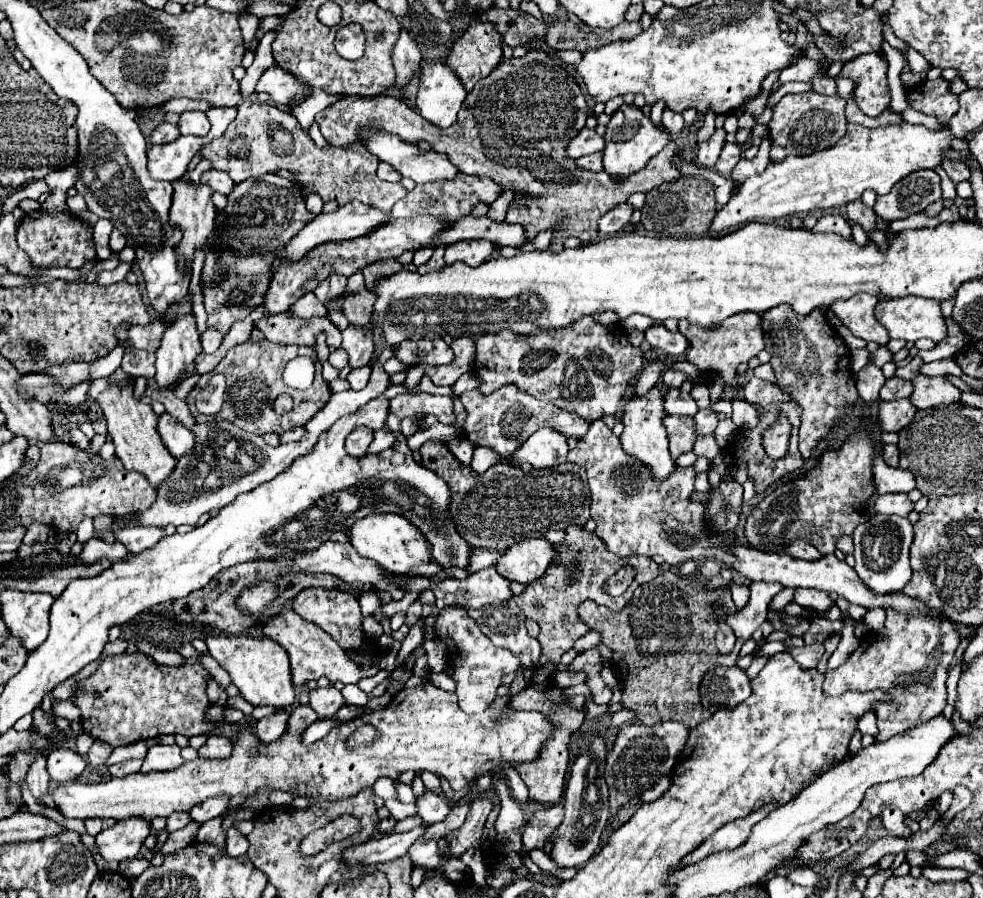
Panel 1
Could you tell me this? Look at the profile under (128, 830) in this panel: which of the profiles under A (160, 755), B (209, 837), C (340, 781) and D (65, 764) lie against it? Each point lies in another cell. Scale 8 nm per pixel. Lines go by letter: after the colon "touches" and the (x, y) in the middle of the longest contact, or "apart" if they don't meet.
A: apart
B: apart
C: touches (134, 816)
D: apart

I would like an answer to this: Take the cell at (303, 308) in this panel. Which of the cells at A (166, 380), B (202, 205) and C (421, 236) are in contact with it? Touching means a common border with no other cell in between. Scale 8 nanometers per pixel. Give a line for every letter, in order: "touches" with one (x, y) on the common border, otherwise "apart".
A: apart
B: apart
C: touches (298, 299)

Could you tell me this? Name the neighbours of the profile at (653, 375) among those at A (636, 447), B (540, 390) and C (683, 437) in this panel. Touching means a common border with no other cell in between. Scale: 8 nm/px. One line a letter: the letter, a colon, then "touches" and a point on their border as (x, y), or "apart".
A: touches (647, 392)
B: touches (637, 377)
C: apart

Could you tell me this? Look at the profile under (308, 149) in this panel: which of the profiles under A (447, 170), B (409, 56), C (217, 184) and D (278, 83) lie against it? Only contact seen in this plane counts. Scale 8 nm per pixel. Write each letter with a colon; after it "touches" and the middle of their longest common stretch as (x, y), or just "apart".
A: touches (369, 151)
B: apart
C: touches (226, 173)
D: touches (277, 105)

